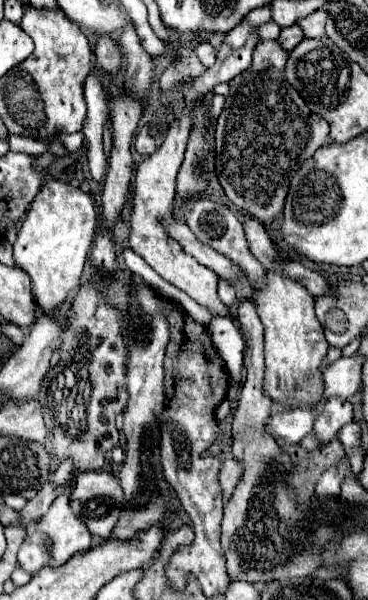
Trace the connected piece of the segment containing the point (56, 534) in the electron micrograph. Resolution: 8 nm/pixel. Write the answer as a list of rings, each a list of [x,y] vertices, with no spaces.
[[[72,491],[58,495],[50,505],[50,511],[46,511],[46,515],[38,519],[38,523],[30,523],[30,527],[26,527],[26,539],[18,551],[18,563],[24,571],[34,575],[42,567],[60,567],[76,553],[90,549],[94,539],[88,527],[80,521],[80,517],[74,515],[74,511],[70,511],[70,495]]]

